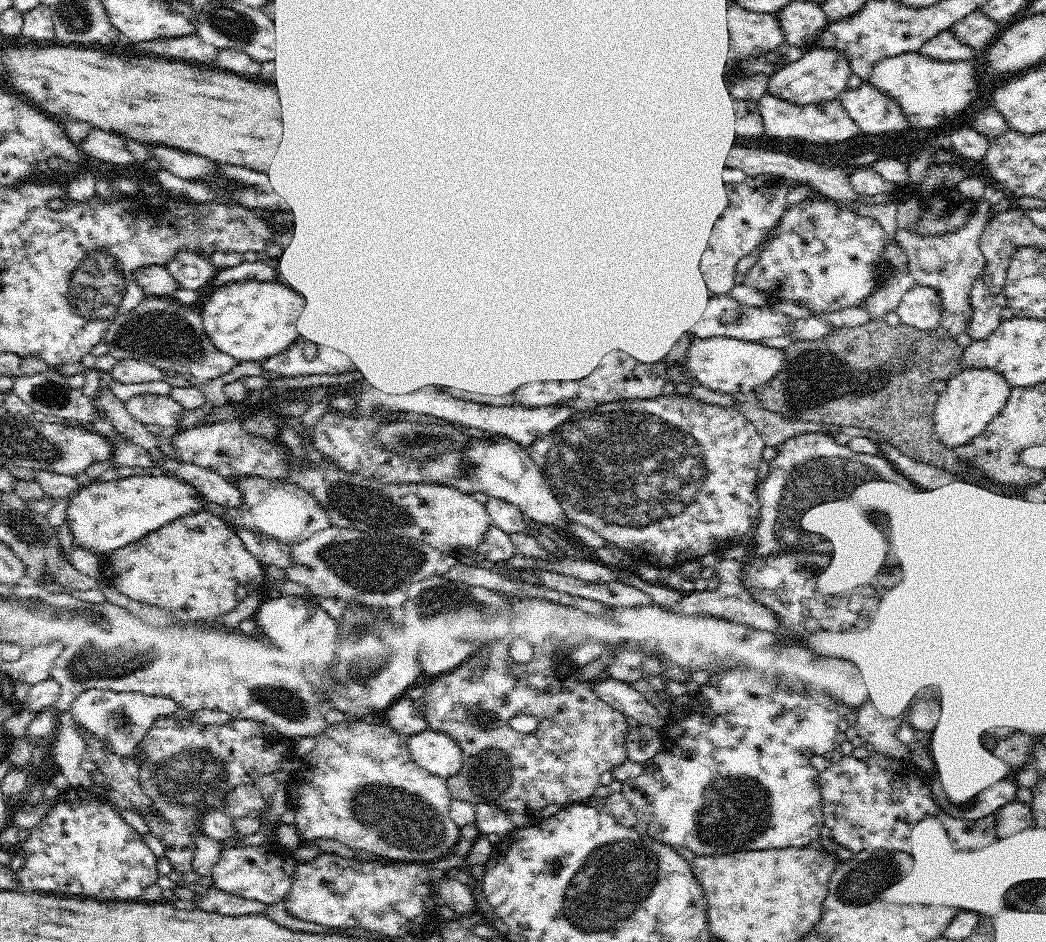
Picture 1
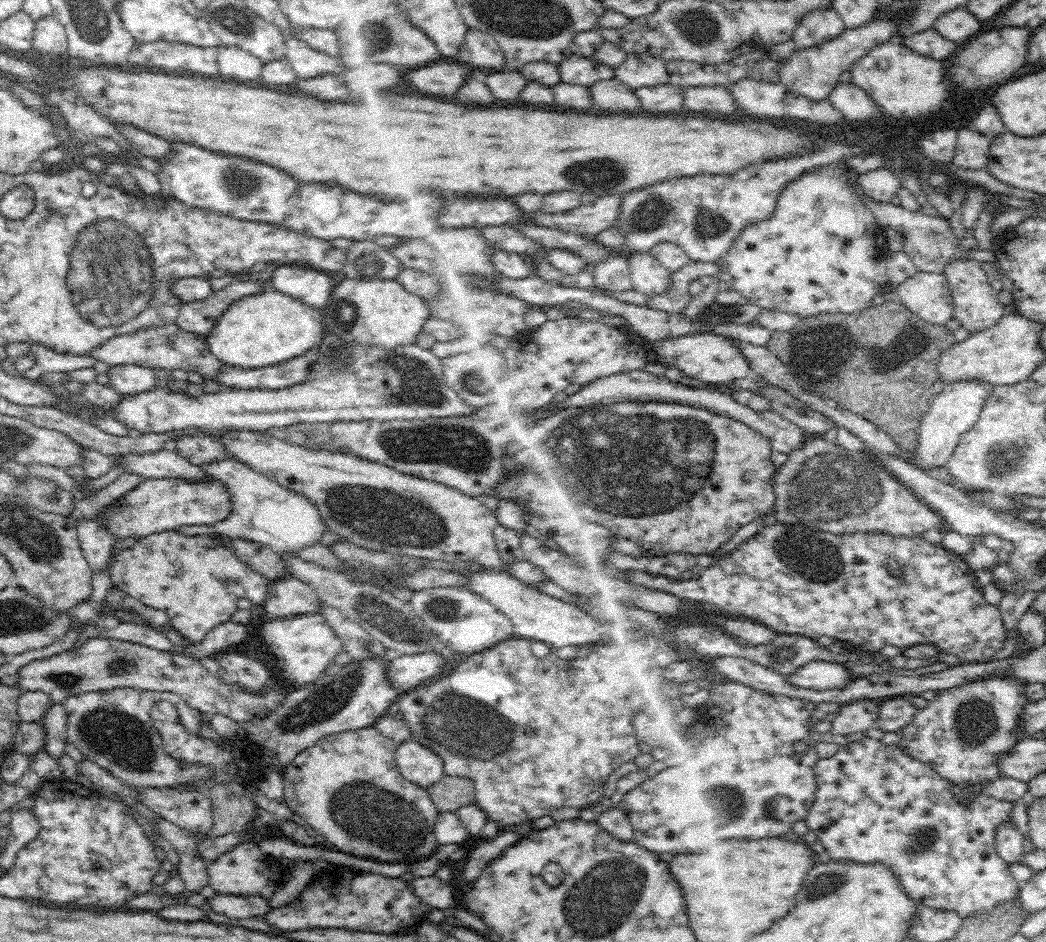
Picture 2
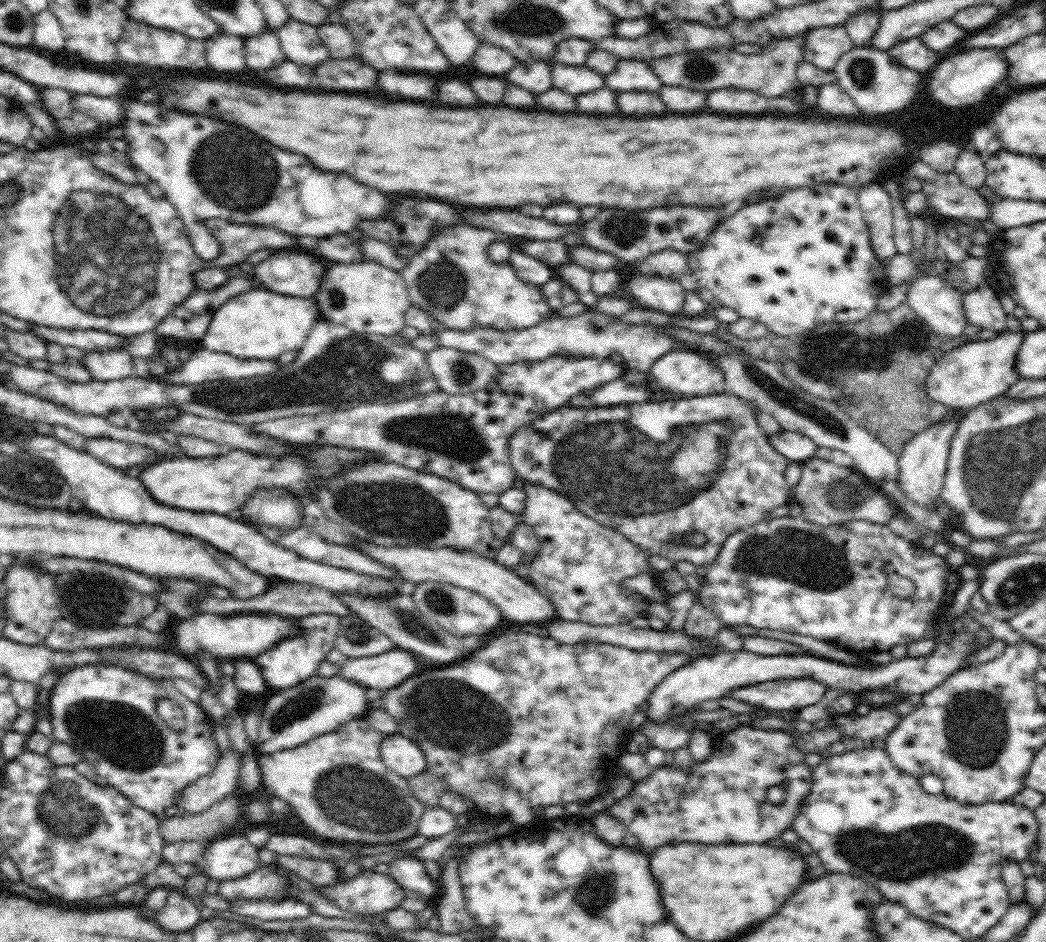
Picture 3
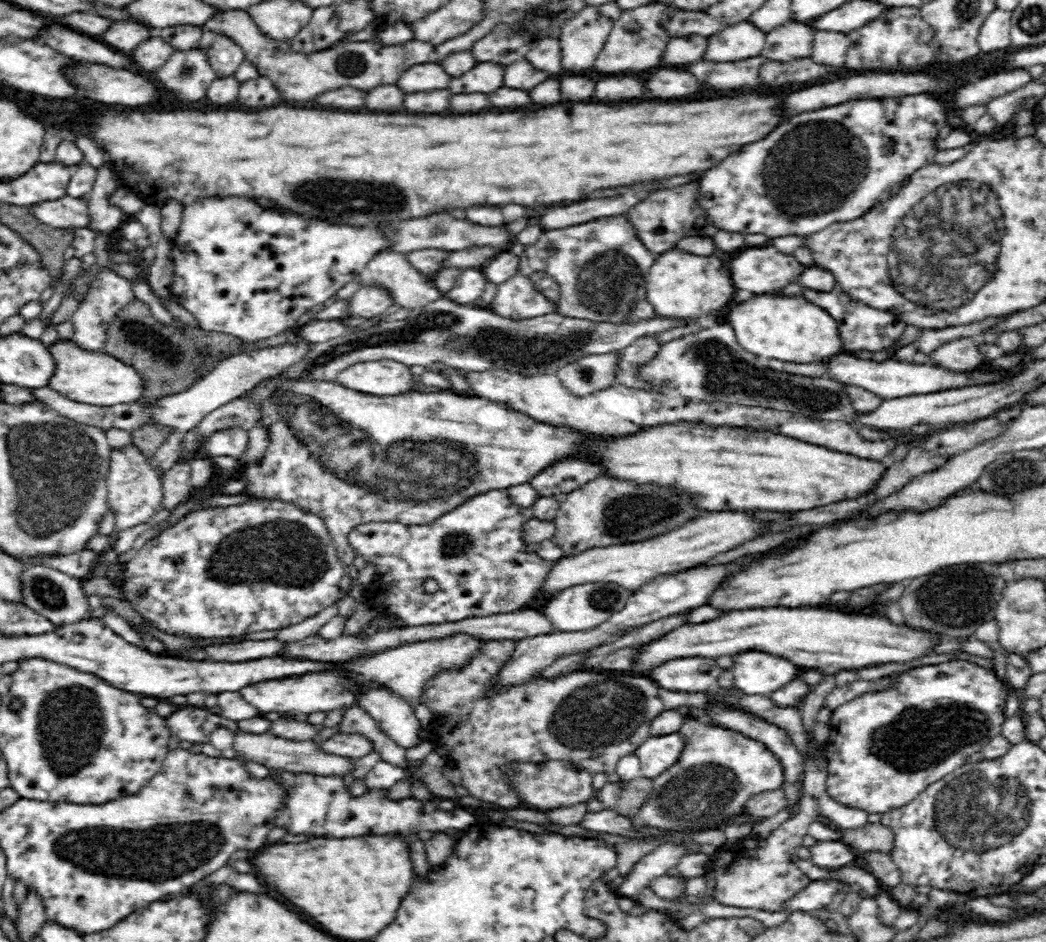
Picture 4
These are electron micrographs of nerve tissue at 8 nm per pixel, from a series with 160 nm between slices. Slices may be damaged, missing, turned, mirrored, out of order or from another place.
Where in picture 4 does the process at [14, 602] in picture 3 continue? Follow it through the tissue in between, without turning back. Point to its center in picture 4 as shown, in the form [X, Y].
[1022, 613]

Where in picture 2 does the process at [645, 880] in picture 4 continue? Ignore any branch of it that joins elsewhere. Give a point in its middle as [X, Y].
[438, 895]

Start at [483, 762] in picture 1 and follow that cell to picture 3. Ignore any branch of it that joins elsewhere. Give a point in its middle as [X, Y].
[429, 789]

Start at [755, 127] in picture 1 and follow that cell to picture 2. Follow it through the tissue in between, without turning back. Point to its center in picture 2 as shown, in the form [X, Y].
[706, 100]

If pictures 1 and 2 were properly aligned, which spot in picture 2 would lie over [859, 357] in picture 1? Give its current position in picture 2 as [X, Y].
[863, 349]

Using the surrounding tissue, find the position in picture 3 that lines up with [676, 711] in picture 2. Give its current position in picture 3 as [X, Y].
[681, 718]

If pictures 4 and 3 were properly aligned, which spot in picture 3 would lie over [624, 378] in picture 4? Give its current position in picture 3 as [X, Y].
[421, 378]

